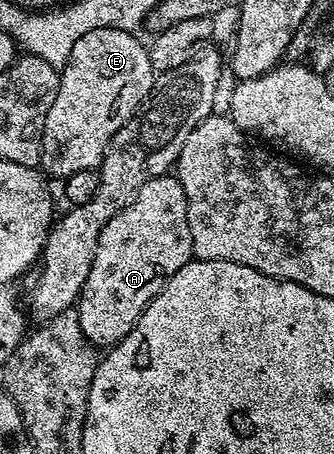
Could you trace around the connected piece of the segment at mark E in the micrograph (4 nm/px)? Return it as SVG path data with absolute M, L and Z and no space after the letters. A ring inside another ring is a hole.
M99 28L88 32L75 44L68 62L60 70L58 96L54 96L50 112L46 112L40 153L40 166L45 175L53 174L57 180L63 180L74 176L74 172L96 170L118 128L122 128L139 111L144 99L152 91L154 71L148 46L140 43L136 36L130 30Z

